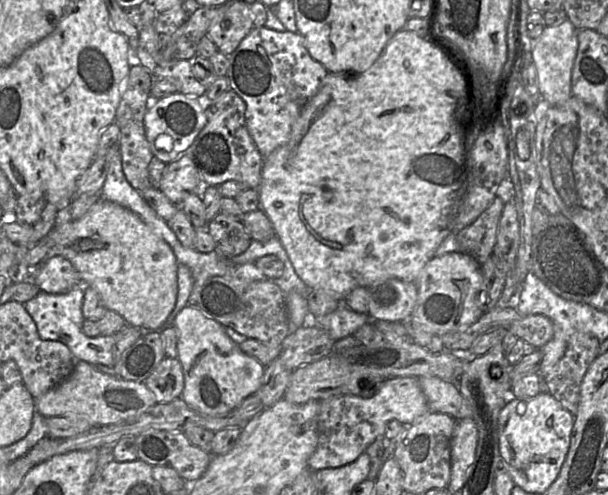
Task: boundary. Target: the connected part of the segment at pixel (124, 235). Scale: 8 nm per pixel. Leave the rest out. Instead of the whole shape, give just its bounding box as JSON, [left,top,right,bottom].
[47,197,178,331]

